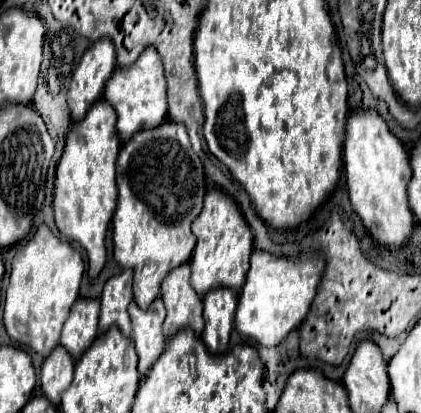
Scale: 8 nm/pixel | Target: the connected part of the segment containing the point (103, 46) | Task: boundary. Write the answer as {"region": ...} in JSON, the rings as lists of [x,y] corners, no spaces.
{"region":[[[101,37],[83,53],[79,67],[73,73],[73,81],[67,93],[67,103],[73,121],[81,121],[87,109],[101,99],[105,81],[111,77],[113,69],[115,69],[113,41],[109,37]]]}

